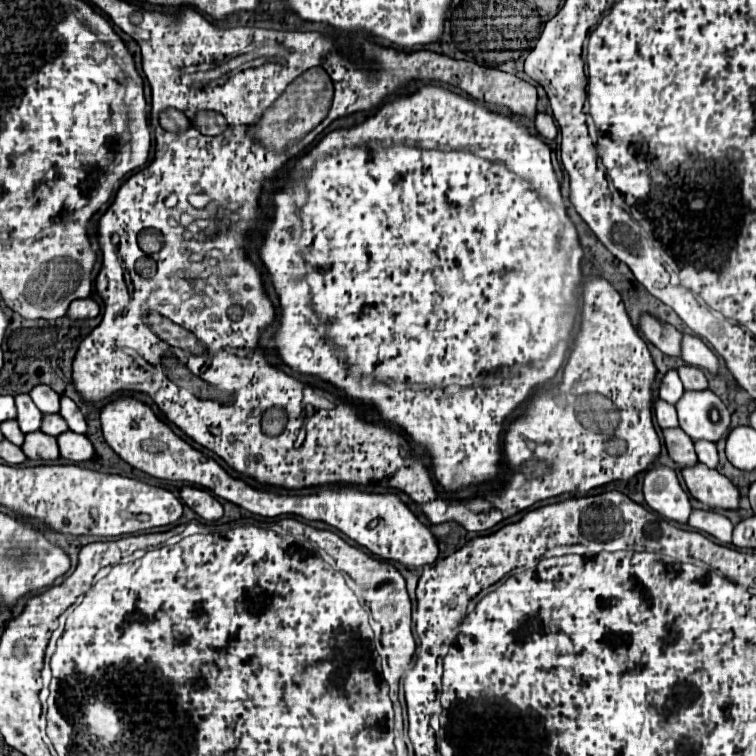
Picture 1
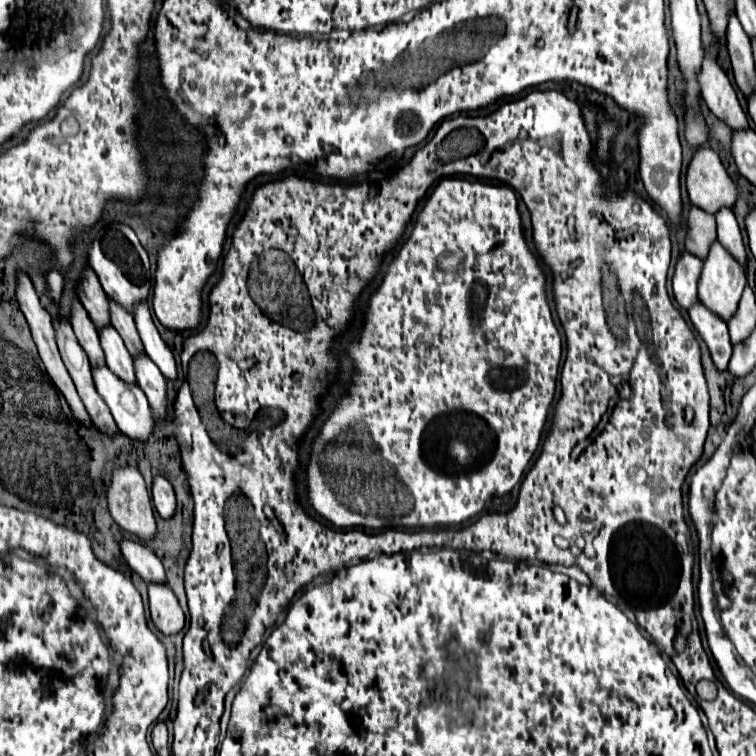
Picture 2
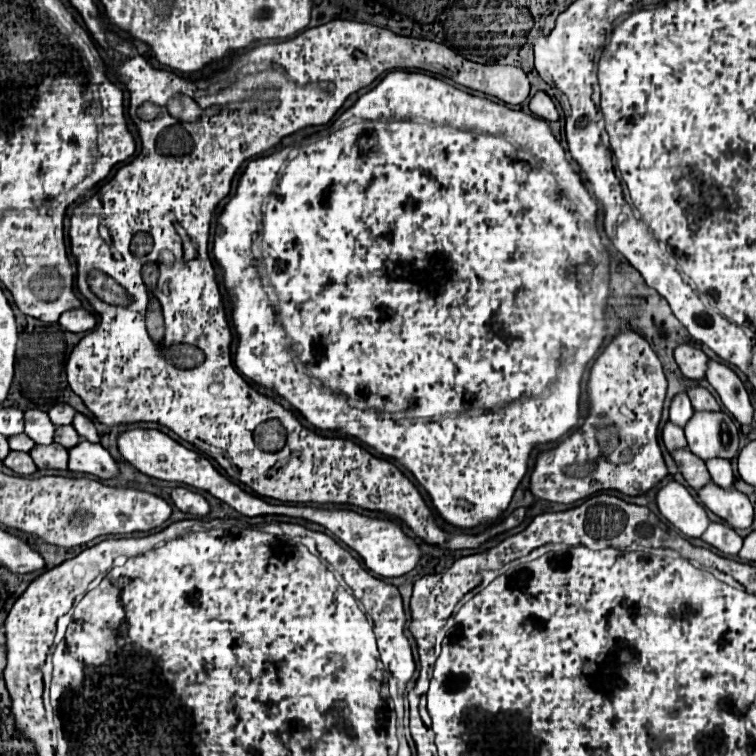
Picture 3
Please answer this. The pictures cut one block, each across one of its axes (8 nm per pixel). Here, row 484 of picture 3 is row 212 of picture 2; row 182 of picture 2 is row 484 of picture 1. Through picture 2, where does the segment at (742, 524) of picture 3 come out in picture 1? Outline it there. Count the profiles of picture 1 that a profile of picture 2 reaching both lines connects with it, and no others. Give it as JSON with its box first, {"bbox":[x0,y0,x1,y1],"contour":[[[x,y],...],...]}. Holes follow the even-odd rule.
{"bbox":[682,464,740,510],"contour":[[[696,464],[694,468],[682,468],[682,476],[686,480],[688,492],[696,500],[712,508],[738,510],[740,490],[720,472],[706,468],[704,464]]]}

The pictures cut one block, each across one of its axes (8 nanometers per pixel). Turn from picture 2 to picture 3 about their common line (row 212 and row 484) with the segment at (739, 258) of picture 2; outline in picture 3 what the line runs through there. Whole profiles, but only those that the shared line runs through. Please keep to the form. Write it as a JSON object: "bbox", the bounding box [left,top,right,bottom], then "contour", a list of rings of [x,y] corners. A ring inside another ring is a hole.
{"bbox":[706,460,734,488],"contour":[[[708,460],[706,462],[708,472],[714,480],[714,484],[718,484],[720,488],[732,488],[734,486],[734,474],[732,474],[732,466],[728,460]]]}

